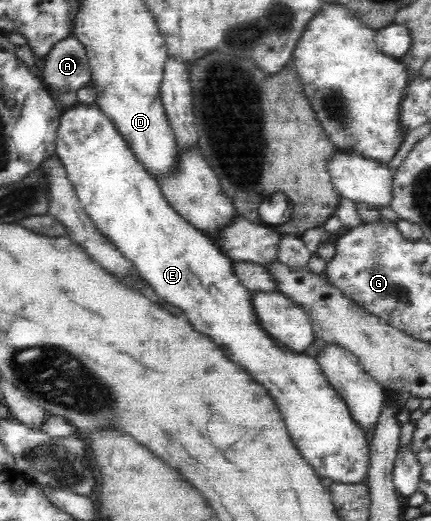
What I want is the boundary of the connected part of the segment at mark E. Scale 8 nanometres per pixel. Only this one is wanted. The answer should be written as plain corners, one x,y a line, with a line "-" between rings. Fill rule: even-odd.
76,103
70,108
64,108
59,117
55,145
55,154
62,161
81,205
97,229
133,263
137,273
149,284
157,297
179,307
195,331
207,335
222,348
227,359
239,364
256,383
267,389
282,416
291,442
316,474
326,483
363,483
367,467
370,466
370,445
367,439
364,439
366,433
354,423
347,405
327,382
316,358
292,352
260,326
252,306
252,292
236,276
234,262
221,253
216,243
191,226
170,206
161,186
142,167
142,163
127,146
126,139
123,139
114,123
98,105

